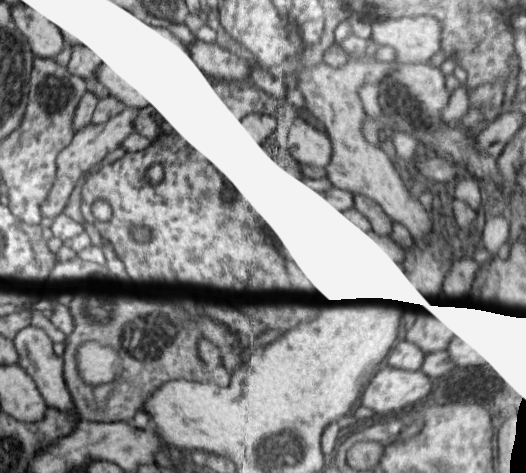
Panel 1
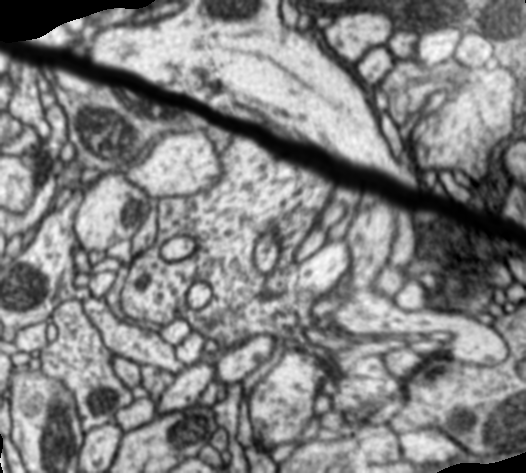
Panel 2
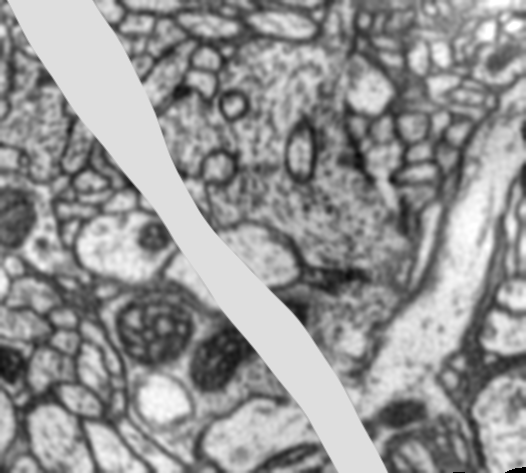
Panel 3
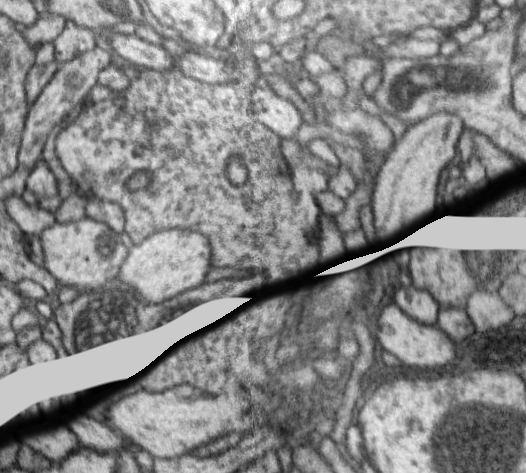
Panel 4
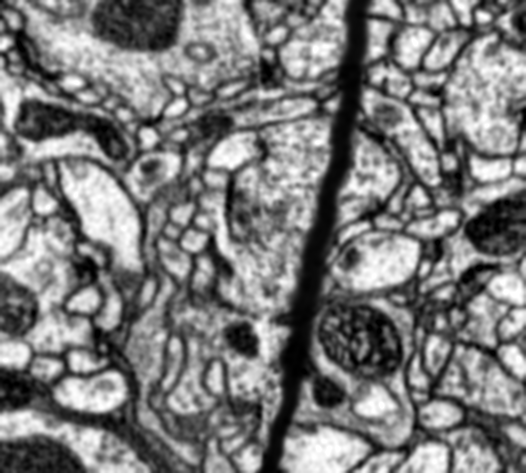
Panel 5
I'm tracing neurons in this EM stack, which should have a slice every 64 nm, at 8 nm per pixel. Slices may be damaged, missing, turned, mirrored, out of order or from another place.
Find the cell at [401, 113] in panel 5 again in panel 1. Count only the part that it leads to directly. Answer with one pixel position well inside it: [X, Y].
[87, 148]

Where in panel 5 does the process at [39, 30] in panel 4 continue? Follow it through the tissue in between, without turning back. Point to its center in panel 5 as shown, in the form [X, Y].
[432, 82]

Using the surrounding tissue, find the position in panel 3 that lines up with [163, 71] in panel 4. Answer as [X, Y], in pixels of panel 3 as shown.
[251, 40]

